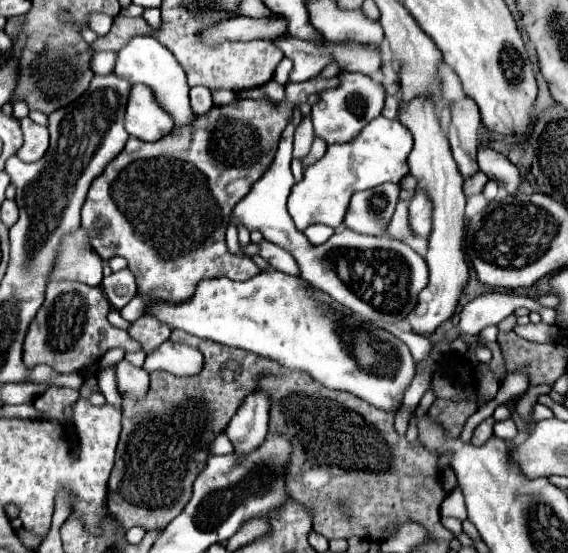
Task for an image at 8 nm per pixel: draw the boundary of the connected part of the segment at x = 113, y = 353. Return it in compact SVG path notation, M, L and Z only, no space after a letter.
M109 350L107 351L99 361L100 368L105 368L107 366L116 365L123 360L125 352L123 350Z

